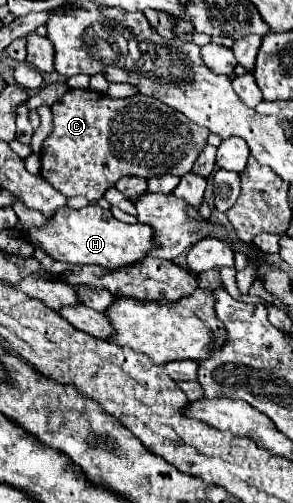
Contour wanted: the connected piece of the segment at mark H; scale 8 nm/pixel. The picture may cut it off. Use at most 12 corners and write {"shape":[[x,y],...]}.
{"shape":[[99,205],[25,231],[57,261],[109,271],[157,249],[151,225]]}

